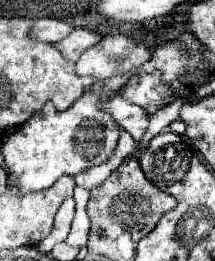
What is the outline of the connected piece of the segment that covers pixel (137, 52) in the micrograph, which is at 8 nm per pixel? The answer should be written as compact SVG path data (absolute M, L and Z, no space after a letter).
M114 34L104 36L96 46L88 48L76 62L76 72L80 76L104 80L116 74L130 72L136 64L144 64L146 60L150 60L150 52L146 50L146 46L138 46L132 38Z

